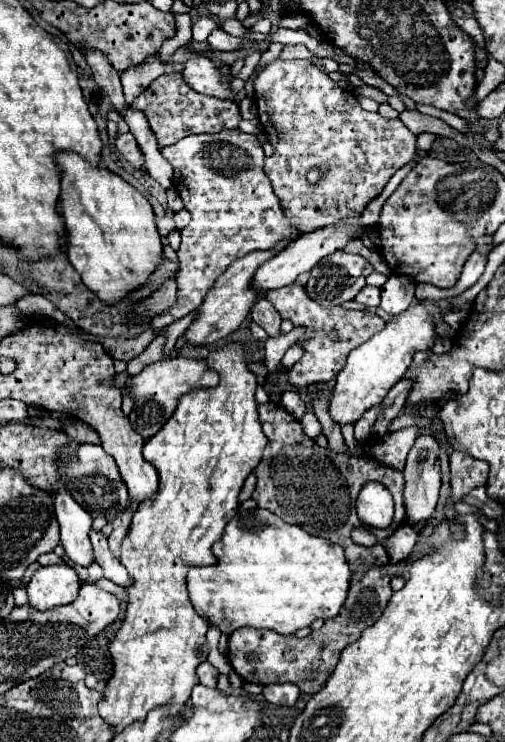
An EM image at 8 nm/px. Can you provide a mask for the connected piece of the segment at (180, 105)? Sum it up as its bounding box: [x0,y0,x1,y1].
[134,73,240,147]

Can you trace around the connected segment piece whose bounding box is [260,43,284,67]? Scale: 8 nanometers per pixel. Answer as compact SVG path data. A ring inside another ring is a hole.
M270 43L270 47L268 47L268 49L262 53L260 67L264 67L266 63L270 63L270 61L278 59L278 57L280 57L280 53L282 53L282 49L284 49L284 45L282 45L282 43Z

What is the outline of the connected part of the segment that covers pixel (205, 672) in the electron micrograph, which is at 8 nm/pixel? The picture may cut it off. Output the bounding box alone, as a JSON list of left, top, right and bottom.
[198,661,220,687]

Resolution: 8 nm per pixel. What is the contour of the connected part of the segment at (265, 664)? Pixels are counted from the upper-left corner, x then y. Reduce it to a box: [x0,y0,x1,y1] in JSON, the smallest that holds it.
[228,565,392,695]

